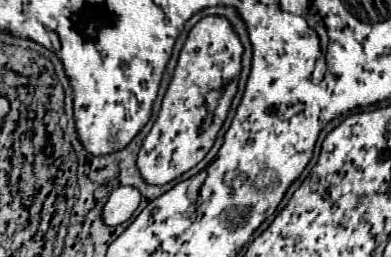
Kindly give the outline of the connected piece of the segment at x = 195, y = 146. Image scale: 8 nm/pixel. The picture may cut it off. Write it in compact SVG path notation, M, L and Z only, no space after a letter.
M204 17L192 27L178 57L168 91L162 99L158 119L154 121L138 153L136 167L148 185L166 185L178 179L182 173L196 167L210 151L238 89L238 77L242 69L240 61L242 43L224 17Z

